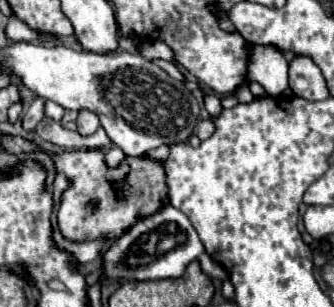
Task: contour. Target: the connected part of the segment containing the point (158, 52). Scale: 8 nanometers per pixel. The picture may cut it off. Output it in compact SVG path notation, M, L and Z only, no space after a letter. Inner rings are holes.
M151 40L147 42L141 50L139 50L145 58L153 60L153 58L161 58L161 60L167 60L167 62L175 62L173 58L173 50L165 44L165 42L159 42L159 40Z

